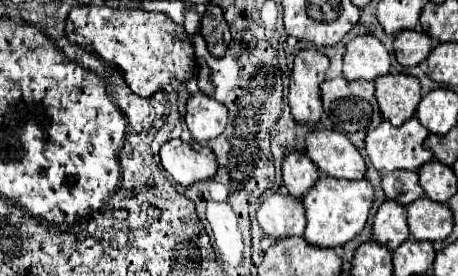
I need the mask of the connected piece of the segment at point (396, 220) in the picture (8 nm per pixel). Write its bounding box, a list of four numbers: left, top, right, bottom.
[374,200,408,250]

